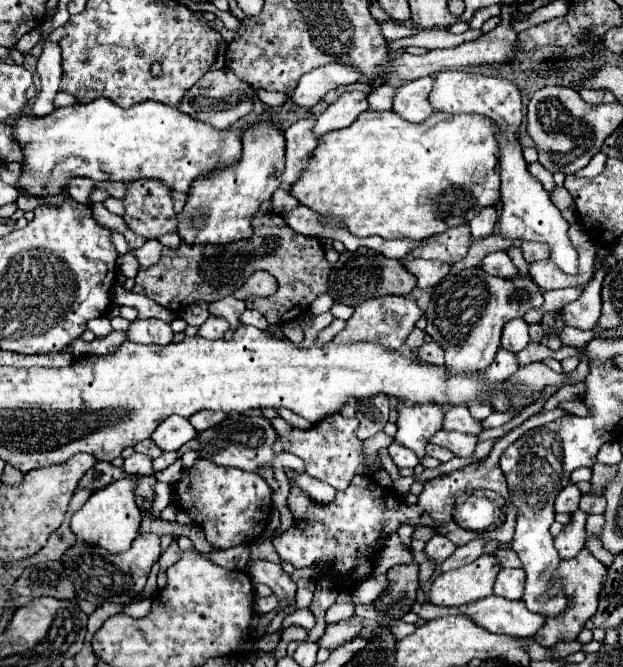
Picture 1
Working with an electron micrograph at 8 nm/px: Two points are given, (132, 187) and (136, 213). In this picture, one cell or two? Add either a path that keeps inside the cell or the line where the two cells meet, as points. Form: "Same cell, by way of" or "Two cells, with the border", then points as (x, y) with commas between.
Same cell, by way of (139, 200)

